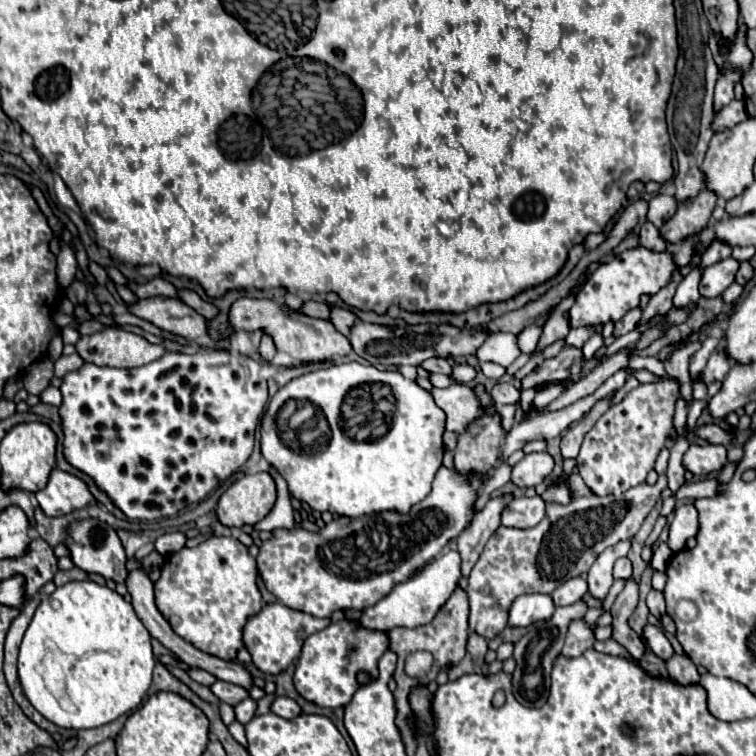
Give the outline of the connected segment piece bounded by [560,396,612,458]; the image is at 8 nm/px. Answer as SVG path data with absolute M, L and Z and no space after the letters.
M610 396L610 398L602 398L602 402L596 402L596 404L592 406L592 410L590 410L578 424L574 424L572 428L566 430L566 434L562 436L562 444L560 444L564 458L576 458L576 456L578 456L578 450L580 450L580 444L582 444L584 434L586 434L586 432L596 424L596 420L610 408L610 404L612 404L612 396Z

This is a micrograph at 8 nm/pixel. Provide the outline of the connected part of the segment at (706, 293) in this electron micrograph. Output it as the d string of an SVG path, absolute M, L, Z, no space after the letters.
M726 258L714 266L704 268L702 278L700 278L700 294L704 298L720 296L734 282L734 274L736 274L738 266L740 266L738 260Z

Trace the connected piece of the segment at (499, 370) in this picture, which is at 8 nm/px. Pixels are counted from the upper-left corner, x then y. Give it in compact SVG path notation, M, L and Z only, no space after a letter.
M482 362L480 370L492 380L498 380L498 378L502 378L506 374L506 368L500 366L500 364L494 364L494 362Z

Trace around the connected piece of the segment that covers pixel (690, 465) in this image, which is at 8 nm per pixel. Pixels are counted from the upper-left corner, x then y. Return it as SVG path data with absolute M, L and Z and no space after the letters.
M690 444L690 448L686 450L686 454L682 458L682 466L696 476L706 476L710 472L718 472L718 470L722 470L722 466L726 462L728 462L726 448L718 446L718 444L706 444L706 446Z

